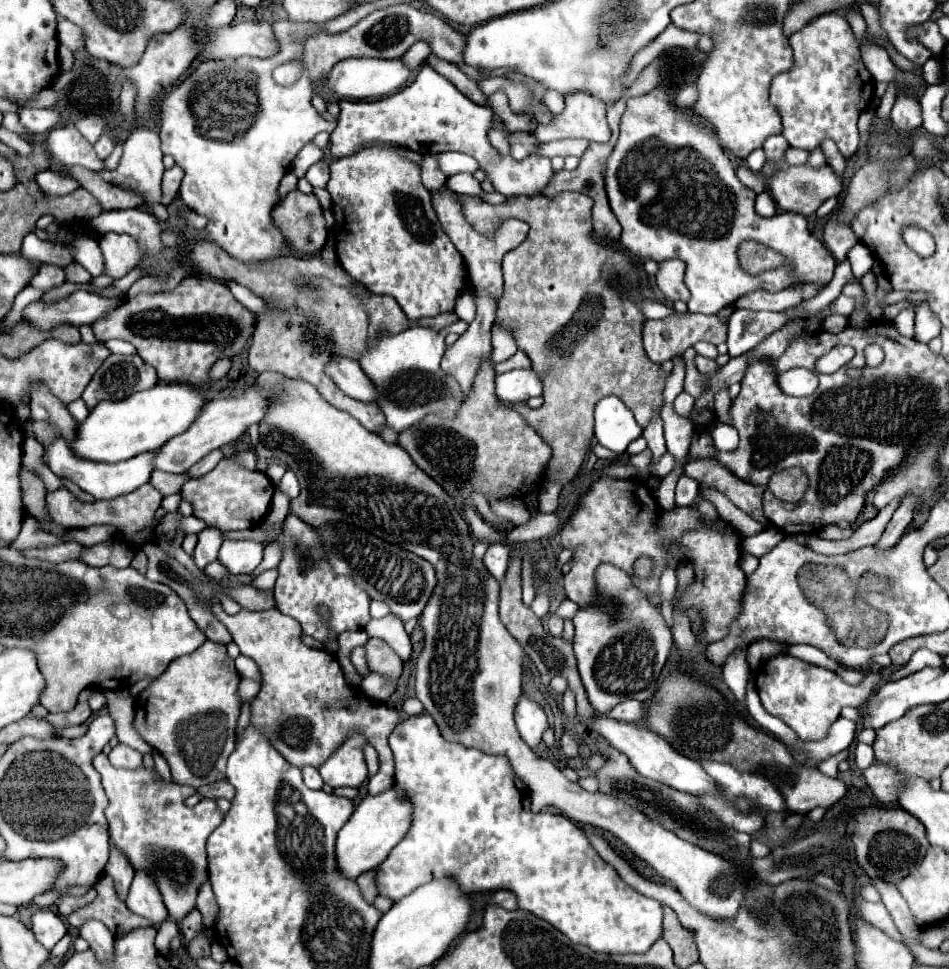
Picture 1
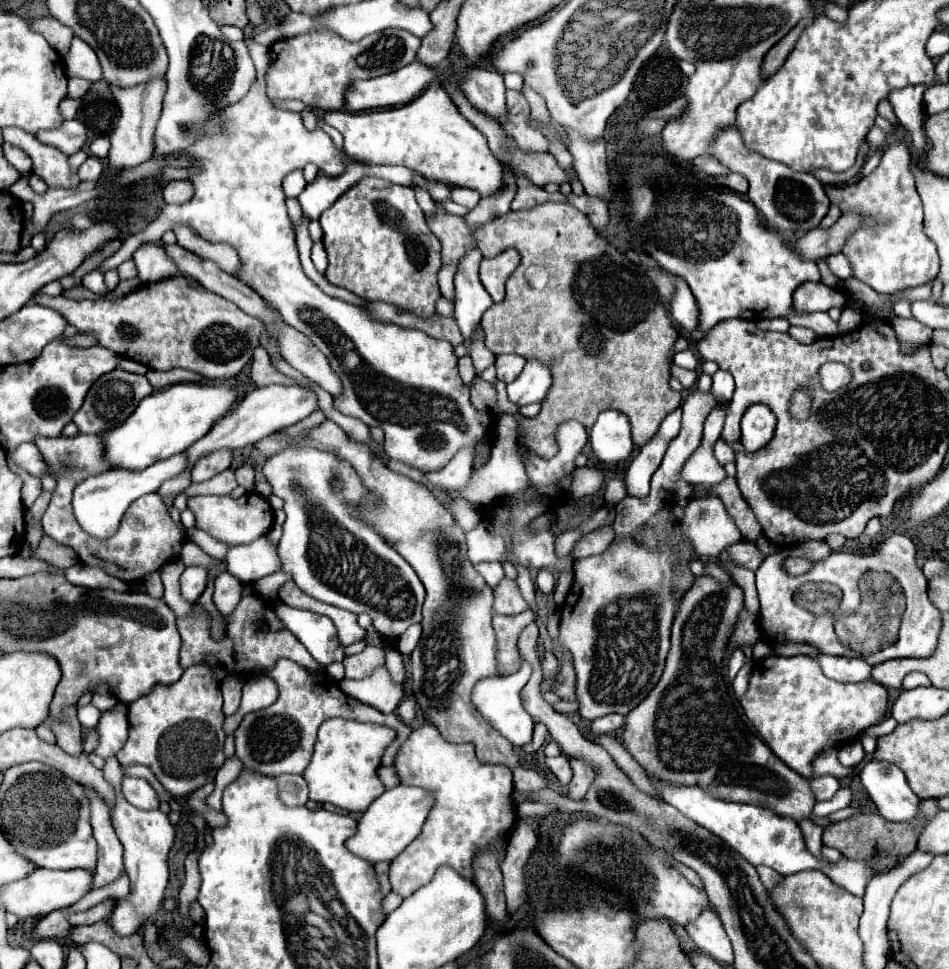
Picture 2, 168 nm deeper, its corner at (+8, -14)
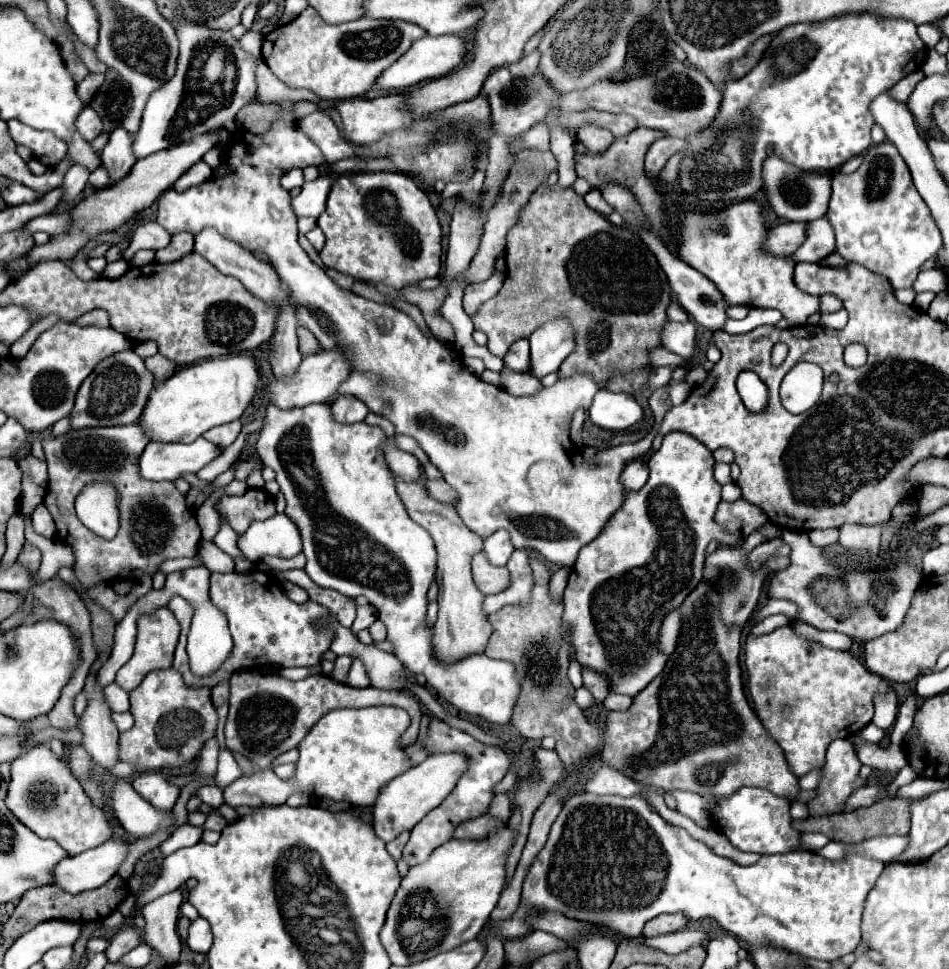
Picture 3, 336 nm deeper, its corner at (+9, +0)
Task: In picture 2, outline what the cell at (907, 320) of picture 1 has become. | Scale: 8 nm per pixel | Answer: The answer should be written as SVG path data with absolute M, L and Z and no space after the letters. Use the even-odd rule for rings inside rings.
M892 318L892 326L896 330L896 336L900 338L902 342L902 348L908 352L912 350L914 346L920 346L920 344L926 344L932 336L932 328L924 326L924 324L918 324L914 318Z

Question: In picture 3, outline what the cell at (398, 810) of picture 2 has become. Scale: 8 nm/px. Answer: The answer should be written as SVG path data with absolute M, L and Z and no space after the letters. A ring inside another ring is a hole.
M435 754L425 758L419 766L413 766L405 774L393 778L385 784L377 796L377 802L371 810L373 830L383 842L395 840L401 832L413 830L413 826L433 808L437 808L447 794L455 788L455 782L465 772L465 756L463 754Z

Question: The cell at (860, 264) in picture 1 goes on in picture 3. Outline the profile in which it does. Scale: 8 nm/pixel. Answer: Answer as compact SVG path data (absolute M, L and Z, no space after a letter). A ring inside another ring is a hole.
M827 216L807 224L807 240L793 254L795 262L821 262L835 252L835 232Z

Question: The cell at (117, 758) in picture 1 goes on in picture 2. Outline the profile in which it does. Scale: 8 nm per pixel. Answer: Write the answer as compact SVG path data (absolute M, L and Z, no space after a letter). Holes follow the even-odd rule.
M126 776L122 782L122 790L124 790L124 798L142 810L156 810L160 806L158 794L144 778Z

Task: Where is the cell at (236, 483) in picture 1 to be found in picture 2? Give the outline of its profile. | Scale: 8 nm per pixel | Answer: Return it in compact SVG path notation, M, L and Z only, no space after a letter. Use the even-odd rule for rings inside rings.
M256 492L244 494L238 500L230 496L194 496L188 500L188 508L196 514L196 528L208 532L212 538L228 546L248 544L268 534L274 524L274 512L272 512L270 502Z

